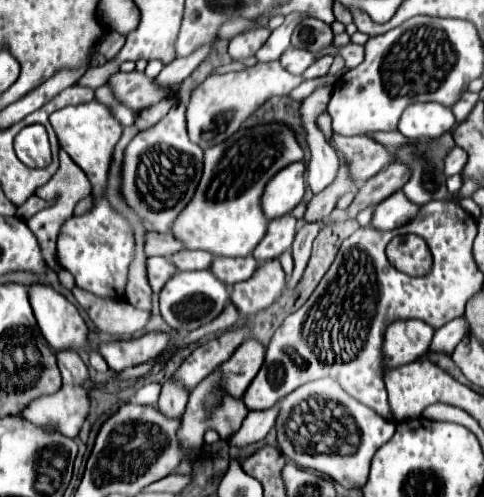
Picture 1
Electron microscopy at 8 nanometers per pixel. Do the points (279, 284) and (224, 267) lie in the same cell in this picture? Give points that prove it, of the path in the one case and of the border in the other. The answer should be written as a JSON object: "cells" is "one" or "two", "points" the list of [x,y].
{"cells":"two","points":[[230,288],[233,284],[236,284],[237,282],[243,282],[243,280],[251,279],[251,276],[255,273],[255,270],[258,270],[258,263]]}

